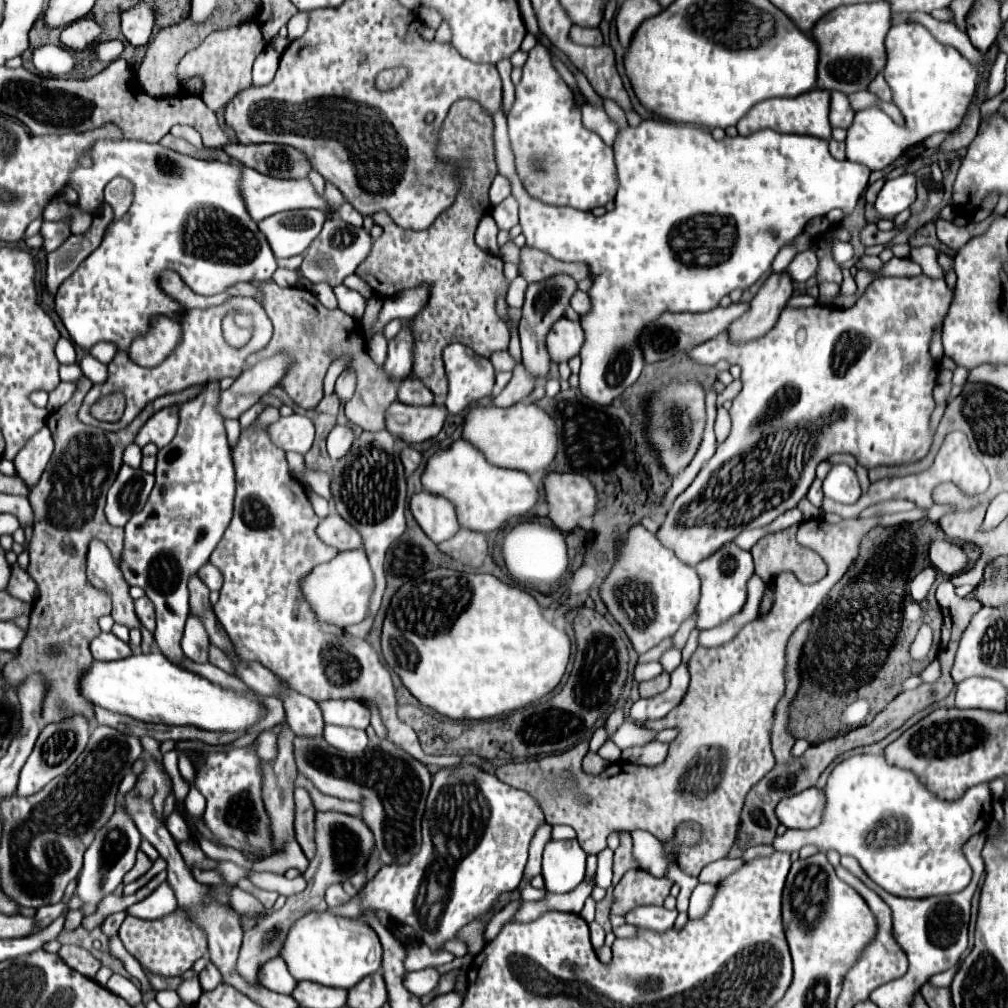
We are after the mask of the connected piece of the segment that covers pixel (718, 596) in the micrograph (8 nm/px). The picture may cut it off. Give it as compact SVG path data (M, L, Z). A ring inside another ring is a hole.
M727 543L721 549L717 549L713 555L703 559L695 565L697 575L701 579L701 599L697 605L699 617L697 627L699 629L711 629L729 619L729 615L735 615L741 611L747 599L747 579L753 575L753 559L749 551L743 551L735 543Z

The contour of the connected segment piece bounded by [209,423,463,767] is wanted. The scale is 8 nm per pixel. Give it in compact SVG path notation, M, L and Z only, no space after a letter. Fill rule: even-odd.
M255 423L249 429L243 429L239 435L237 445L231 449L233 463L235 463L235 477L237 477L237 495L235 495L235 513L233 519L223 533L219 545L211 553L209 561L221 569L225 581L221 587L219 601L215 603L213 611L223 625L225 633L229 635L239 661L243 663L261 663L277 677L287 681L291 689L311 697L313 701L321 699L355 699L361 703L371 703L377 707L379 717L387 729L387 739L413 755L415 759L435 765L435 767L455 767L463 761L461 755L441 755L431 757L425 755L417 733L397 719L397 701L393 691L393 681L387 667L381 663L379 655L371 649L365 639L355 639L343 633L343 629L319 623L311 613L309 605L303 601L299 591L299 579L307 575L315 565L331 561L337 551L329 545L319 541L315 527L319 525L319 517L315 515L305 487L291 475L285 459L285 451L275 447L273 441L267 437L267 427L257 427Z

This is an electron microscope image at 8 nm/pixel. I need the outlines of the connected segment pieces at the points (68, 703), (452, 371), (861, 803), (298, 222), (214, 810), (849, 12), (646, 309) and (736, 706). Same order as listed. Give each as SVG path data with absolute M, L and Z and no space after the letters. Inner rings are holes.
M87 377L77 381L77 393L69 403L49 415L47 427L51 429L55 451L51 461L41 477L41 481L31 489L31 507L35 513L35 531L29 543L29 567L27 573L35 579L39 587L39 597L33 603L33 613L29 621L29 631L19 647L19 657L7 661L3 667L5 677L17 685L33 671L43 671L47 677L47 695L43 703L43 723L61 721L71 715L83 715L93 721L93 705L79 695L79 677L91 665L93 657L89 653L91 637L101 633L97 619L101 615L111 613L111 595L103 589L93 589L85 575L85 561L87 561L87 545L91 539L103 541L113 557L115 563L121 563L123 553L123 529L113 527L105 519L105 495L107 489L113 485L121 465L123 465L123 451L131 445L145 425L145 421L163 407L181 405L183 401L195 397L203 387L189 387L181 393L173 393L167 397L157 397L149 403L139 417L133 419L129 427L123 431L111 433L101 431L97 427L83 425L77 419L85 395L93 383ZM49 645L59 645L61 655L51 657Z
M461 343L443 349L445 371L449 377L449 393L445 399L449 413L461 413L471 403L489 397L495 385L495 371L489 359L479 357Z
M853 755L837 763L827 779L825 797L827 805L823 809L823 821L819 827L813 827L809 831L785 831L785 835L775 837L773 847L777 851L793 853L805 845L815 845L821 853L837 851L839 855L851 855L879 887L899 897L921 899L931 895L949 895L967 887L971 881L971 867L961 847L971 835L985 831L993 819L991 791L987 783L975 785L961 799L945 803L929 793L911 771L889 765L883 755Z
M319 209L283 211L259 221L261 233L267 237L275 259L285 259L305 253L311 241L319 235L325 223L325 213Z
M247 745L231 751L211 751L201 755L205 763L197 769L195 783L207 799L203 819L213 835L217 835L217 839L227 847L271 855L271 829L261 799L259 757L255 747Z
M885 1L861 3L861 5L841 5L833 9L815 25L811 31L813 41L819 45L819 65L817 65L817 87L827 91L841 91L851 95L855 91L867 89L873 77L885 67L885 35L891 27L891 11Z
M503 111L495 113L493 121L495 121L495 151L497 151L499 173L511 181L513 197L519 201L519 219L521 219L523 235L527 237L527 245L541 249L559 261L581 261L581 263L587 263L591 267L593 287L589 289L589 295L591 295L593 307L587 315L581 317L585 341L583 341L583 349L579 351L579 357L581 357L579 389L589 401L595 401L597 405L611 405L611 401L617 399L641 375L645 361L643 361L637 339L639 339L641 329L647 323L655 321L659 317L659 313L663 313L663 311L673 311L673 313L675 311L691 311L691 313L709 311L709 309L717 307L721 297L729 295L733 289L737 289L737 287L749 289L763 273L771 271L771 263L773 263L775 255L779 253L779 249L783 245L791 243L813 217L823 217L833 209L841 209L845 213L844 220L848 219L857 205L857 197L865 189L869 175L871 175L871 171L863 163L851 163L847 159L839 161L839 159L831 157L831 153L827 149L827 141L823 141L819 137L811 137L811 135L785 135L785 133L777 133L773 129L761 129L761 131L755 131L747 137L737 135L737 137L725 137L723 141L715 141L709 131L703 131L701 127L695 127L695 125L677 125L677 123L669 123L669 121L641 121L639 127L627 127L623 133L617 135L617 141L613 145L617 177L619 177L619 193L617 193L615 209L605 213L603 217L595 217L589 211L575 211L573 207L555 207L555 205L547 205L543 201L535 201L535 197L531 197L523 189L523 185L515 173L515 159L511 153L511 143L509 143L509 135L507 135L507 121L505 121Z
M877 517L843 519L839 523L827 523L827 521L817 519L817 521L807 521L807 523L803 521L799 525L797 541L801 545L817 551L823 557L823 561L827 565L827 575L813 585L803 585L793 573L777 575L777 597L775 597L773 609L767 615L747 623L729 645L723 645L719 649L697 647L691 661L687 663L691 683L689 683L687 693L681 699L681 703L675 709L671 709L663 719L645 723L645 727L651 731L679 729L679 735L669 743L669 753L663 759L663 763L653 765L653 767L619 767L619 765L611 763L601 775L587 775L581 771L581 759L585 757L587 745L579 743L573 749L559 753L559 755L541 757L541 759L533 759L527 763L509 763L509 765L497 767L495 775L507 785L531 793L531 797L535 797L539 801L539 805L545 813L545 821L549 825L573 827L577 831L577 841L585 853L603 851L607 835L613 831L645 829L645 831L653 833L659 841L667 841L675 835L675 827L679 823L697 821L703 827L703 843L699 843L695 847L681 849L679 867L685 873L698 877L705 865L717 861L717 859L723 859L729 853L729 849L737 837L739 815L741 815L741 807L743 807L747 791L759 779L763 779L775 765L775 757L771 751L771 723L773 723L773 709L775 709L777 701L783 697L783 689L785 689L785 677L783 677L785 645L787 645L791 633L795 631L795 627L799 623L811 619L815 609L825 601L831 587L845 575L849 565L859 555L859 539L865 533L869 533L873 527L877 527ZM567 773L571 773L571 777L575 777L575 785L579 785L579 793L583 793L583 797L589 799L587 803L577 801L575 789L565 785L563 777L567 777ZM547 777L555 777L555 781L559 781L559 785L561 785L559 795L551 791L553 785L547 787Z

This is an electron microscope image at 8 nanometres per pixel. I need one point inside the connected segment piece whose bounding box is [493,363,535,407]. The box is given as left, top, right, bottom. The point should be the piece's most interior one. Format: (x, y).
(520, 387)

